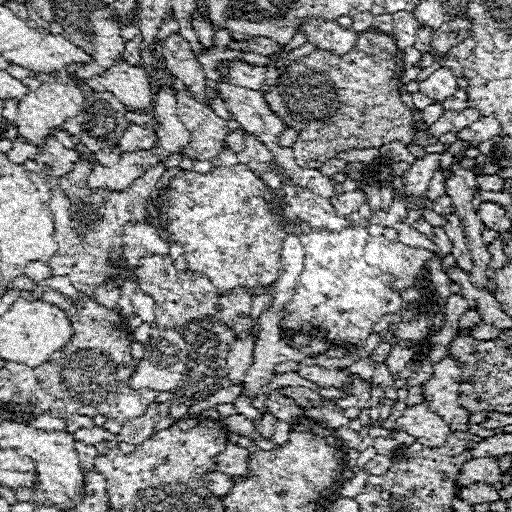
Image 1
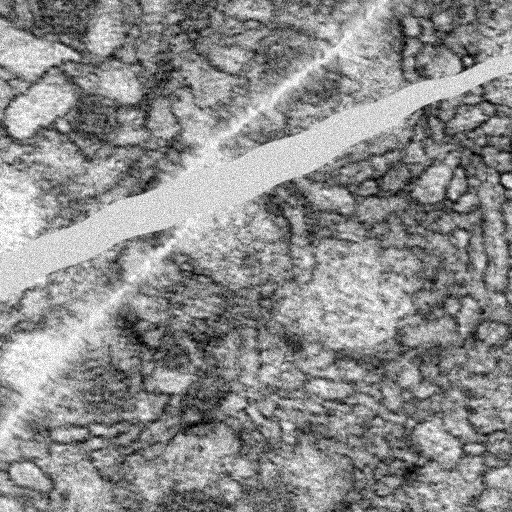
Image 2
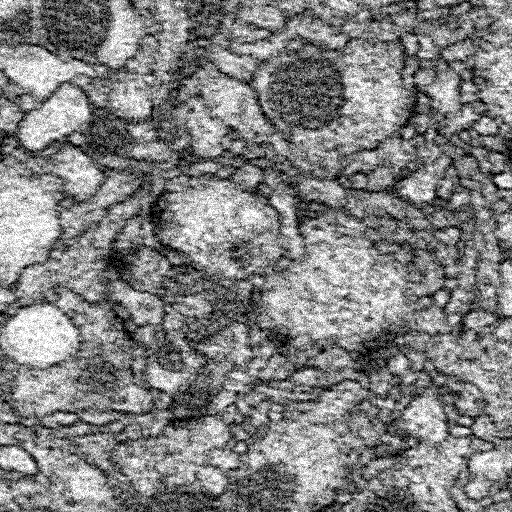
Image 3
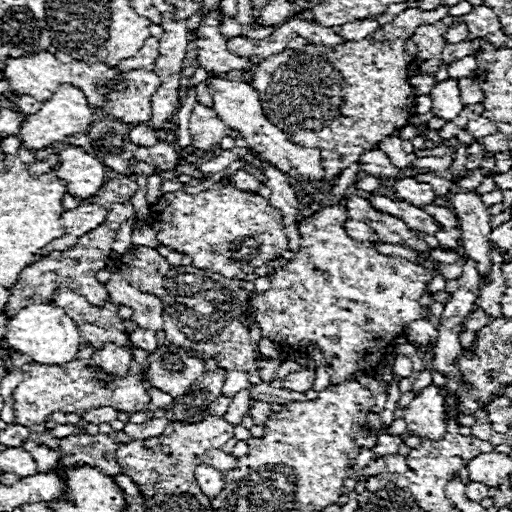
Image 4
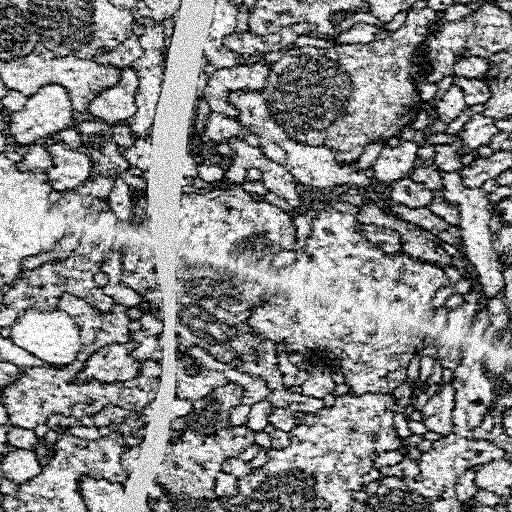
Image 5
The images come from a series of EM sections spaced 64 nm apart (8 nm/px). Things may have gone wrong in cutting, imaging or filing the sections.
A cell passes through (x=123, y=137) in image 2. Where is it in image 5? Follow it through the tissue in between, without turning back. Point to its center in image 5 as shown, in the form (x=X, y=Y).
(x=144, y=155)

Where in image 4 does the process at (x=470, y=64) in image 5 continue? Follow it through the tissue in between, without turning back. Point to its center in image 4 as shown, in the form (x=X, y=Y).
(x=466, y=67)

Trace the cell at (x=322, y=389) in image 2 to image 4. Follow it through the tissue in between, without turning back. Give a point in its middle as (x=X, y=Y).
(x=304, y=380)

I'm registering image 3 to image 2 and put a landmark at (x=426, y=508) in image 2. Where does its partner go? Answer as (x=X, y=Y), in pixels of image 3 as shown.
(x=412, y=491)

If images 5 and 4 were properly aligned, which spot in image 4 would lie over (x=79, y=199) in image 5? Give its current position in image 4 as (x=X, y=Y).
(x=98, y=203)

